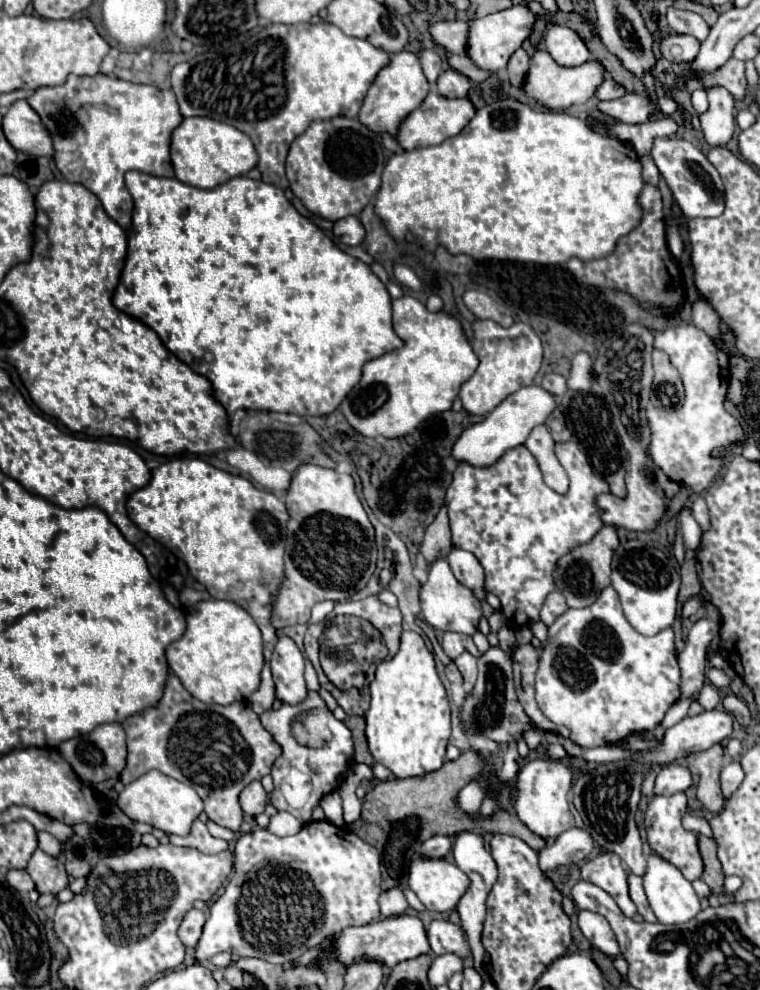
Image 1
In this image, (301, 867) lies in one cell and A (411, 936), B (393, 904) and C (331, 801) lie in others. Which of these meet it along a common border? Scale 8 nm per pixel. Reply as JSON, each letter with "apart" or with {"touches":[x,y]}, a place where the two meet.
{"A":{"touches":[356,926]},"B":{"touches":[378,904]},"C":{"touches":[334,823]}}

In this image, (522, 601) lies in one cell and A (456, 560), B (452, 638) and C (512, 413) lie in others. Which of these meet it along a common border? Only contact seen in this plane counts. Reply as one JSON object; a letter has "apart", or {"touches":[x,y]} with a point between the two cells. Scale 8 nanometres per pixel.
{"A":{"touches":[478,562]},"B":"apart","C":{"touches":[494,463]}}

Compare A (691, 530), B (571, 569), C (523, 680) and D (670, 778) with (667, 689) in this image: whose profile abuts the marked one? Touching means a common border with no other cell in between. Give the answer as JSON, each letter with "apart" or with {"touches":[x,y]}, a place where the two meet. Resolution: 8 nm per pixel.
{"A":"apart","B":{"touches":[593,602]},"C":{"touches":[537,702]},"D":"apart"}

